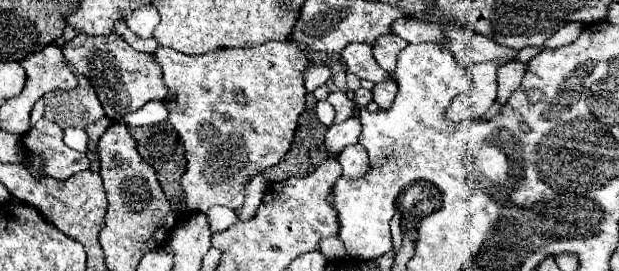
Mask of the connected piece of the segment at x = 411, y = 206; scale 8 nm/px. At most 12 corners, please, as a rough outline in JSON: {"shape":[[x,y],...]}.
{"shape":[[413,182],[397,196],[397,210],[415,236],[415,226],[441,208],[431,182]]}

